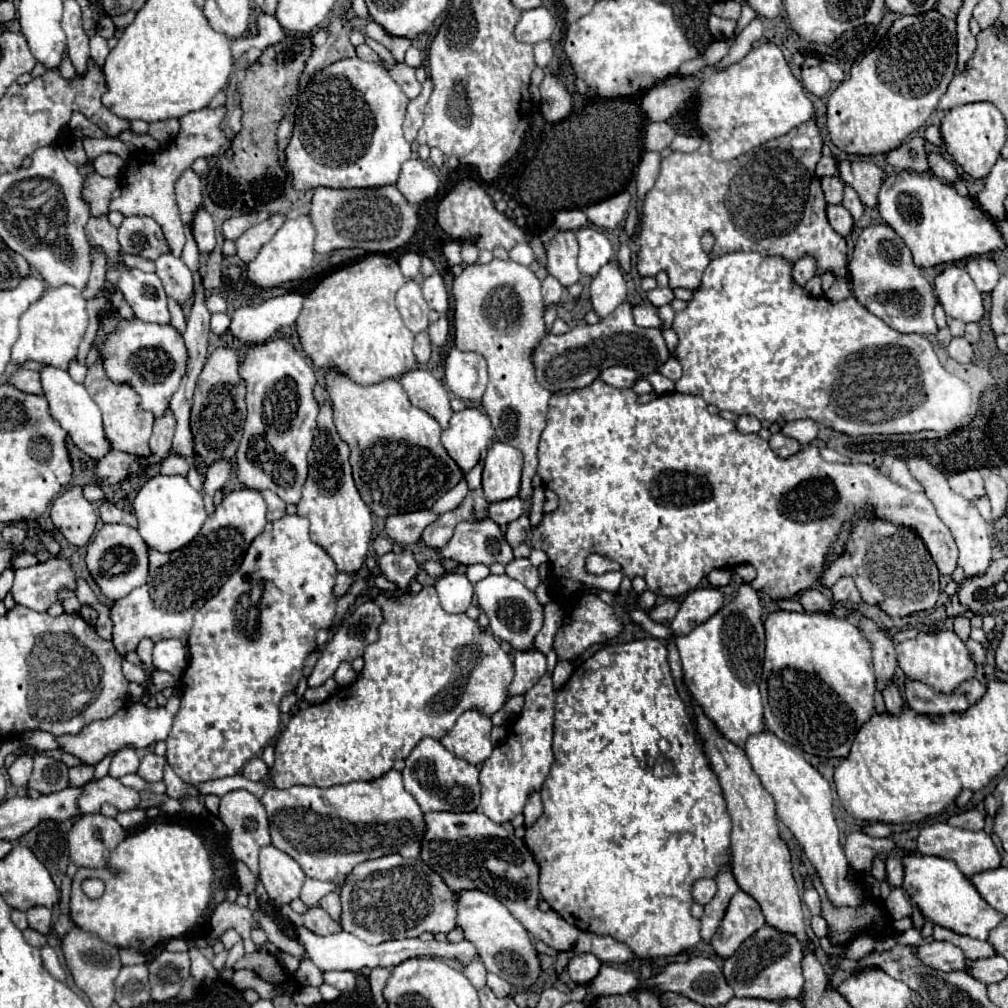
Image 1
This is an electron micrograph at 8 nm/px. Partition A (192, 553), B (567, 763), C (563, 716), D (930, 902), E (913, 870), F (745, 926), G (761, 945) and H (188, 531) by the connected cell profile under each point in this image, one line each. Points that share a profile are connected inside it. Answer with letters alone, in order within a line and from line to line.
A
B C
D E
F
G
H

